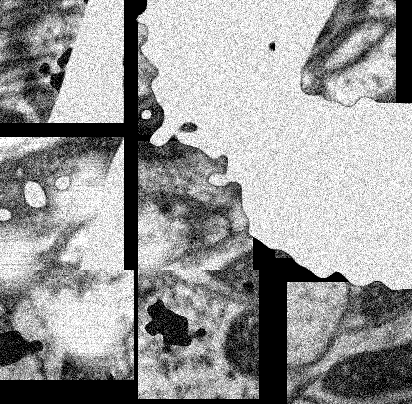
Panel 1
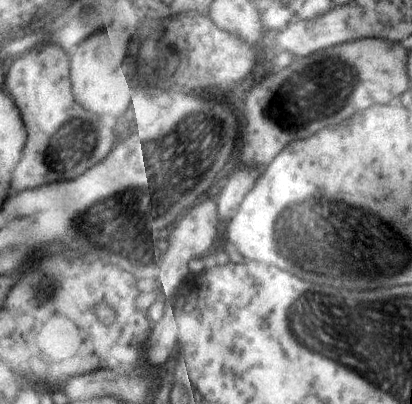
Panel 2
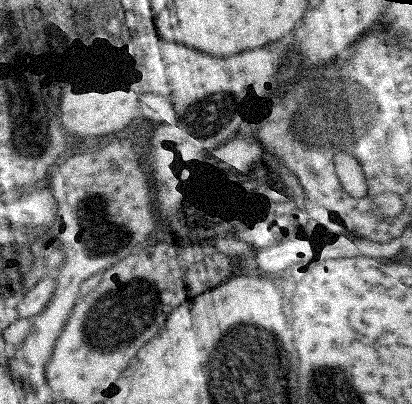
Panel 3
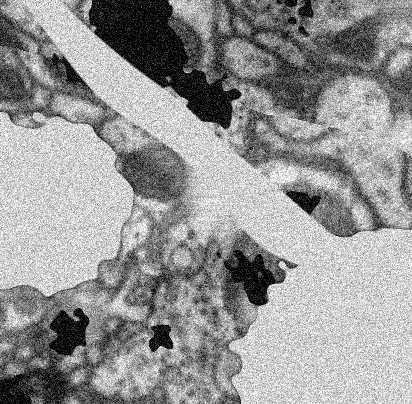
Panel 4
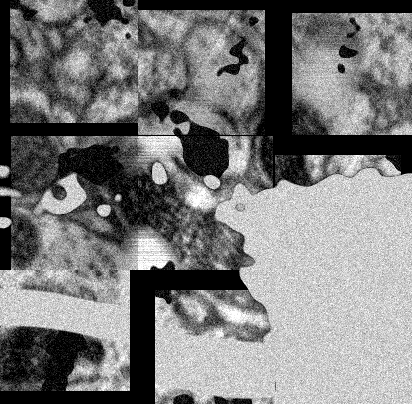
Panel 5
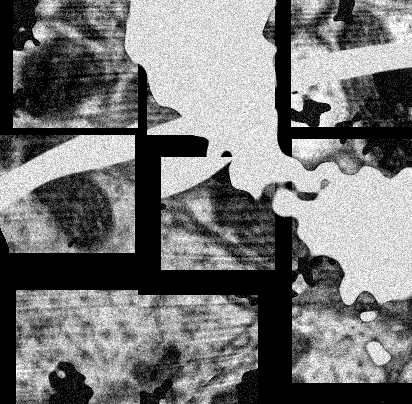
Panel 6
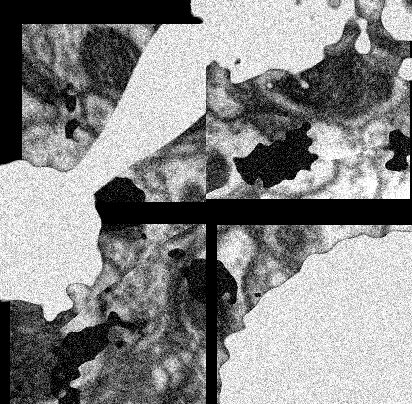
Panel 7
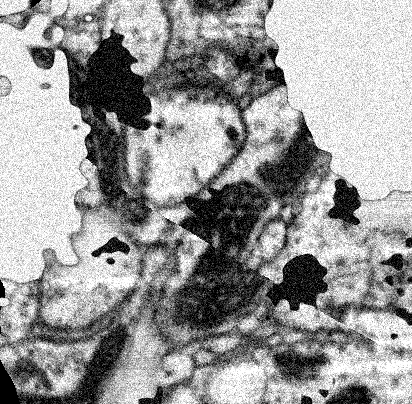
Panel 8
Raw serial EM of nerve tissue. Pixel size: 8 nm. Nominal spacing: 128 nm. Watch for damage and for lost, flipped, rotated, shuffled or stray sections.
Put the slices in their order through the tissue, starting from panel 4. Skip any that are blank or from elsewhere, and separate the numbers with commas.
4, 7, 3, 2, 1, 5, 6, 8

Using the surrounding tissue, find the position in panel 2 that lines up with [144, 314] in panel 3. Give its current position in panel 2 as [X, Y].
[294, 125]

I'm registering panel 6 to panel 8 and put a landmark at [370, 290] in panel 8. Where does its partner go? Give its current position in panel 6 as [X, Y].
[169, 370]

